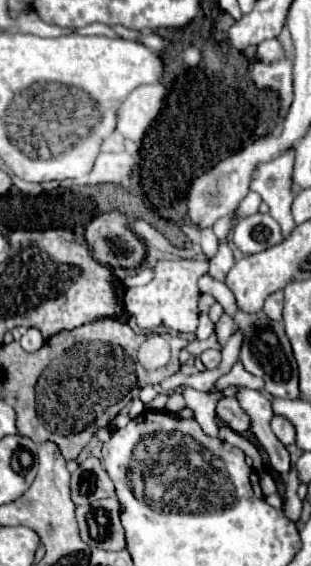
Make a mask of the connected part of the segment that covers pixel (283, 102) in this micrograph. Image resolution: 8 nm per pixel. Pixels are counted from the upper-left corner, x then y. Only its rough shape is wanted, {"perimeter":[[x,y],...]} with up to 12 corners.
{"perimeter":[[283,26],[277,40],[285,56],[277,62],[257,60],[251,78],[259,88],[279,94],[285,112],[293,92],[293,46]]}

